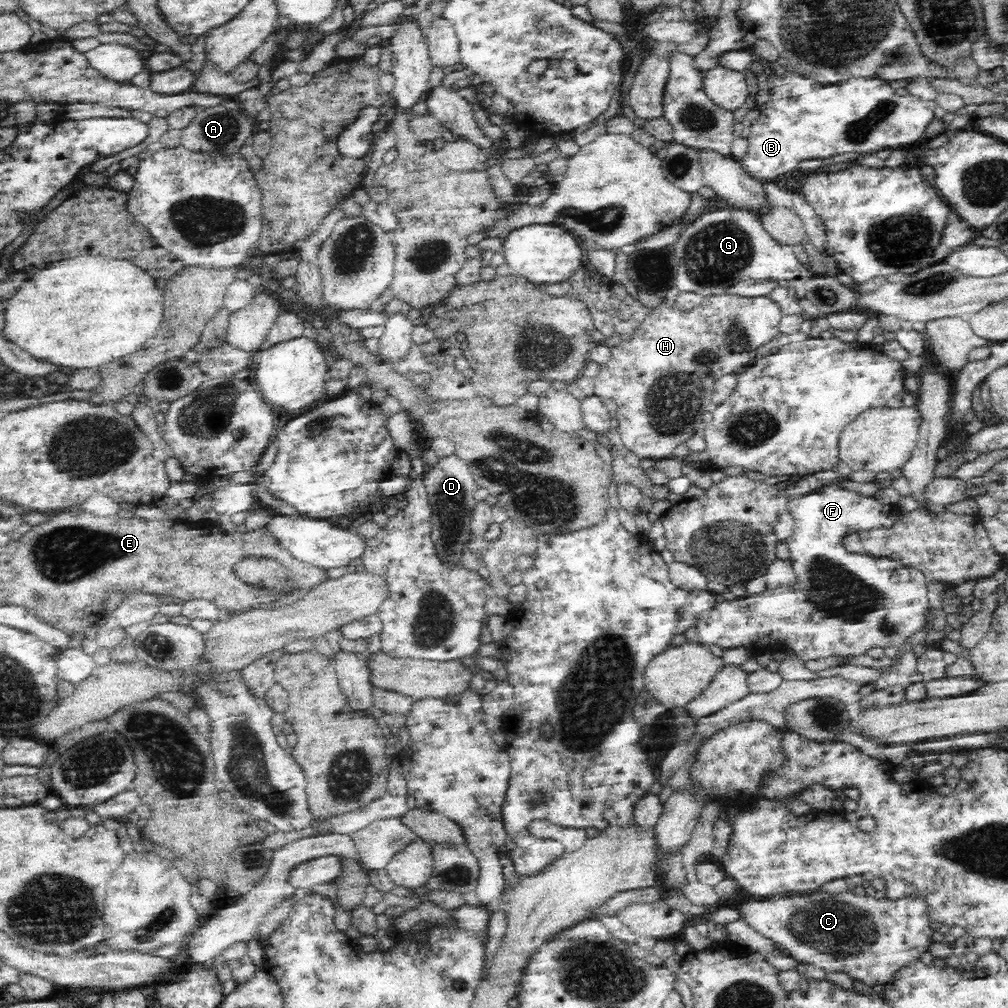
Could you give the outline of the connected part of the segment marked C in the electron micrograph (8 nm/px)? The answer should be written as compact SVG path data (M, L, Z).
M850 890L836 894L818 891L780 900L750 897L736 909L740 911L740 920L772 940L775 948L784 955L796 959L798 963L819 966L826 974L844 972L854 981L859 980L871 987L877 983L886 985L896 970L900 970L908 962L920 959L923 953L929 951L933 942L927 903L924 898L917 896L890 901L876 900L866 895L856 896Z

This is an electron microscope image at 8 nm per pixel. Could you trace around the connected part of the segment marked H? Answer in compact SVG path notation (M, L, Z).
M733 294L705 296L694 309L685 312L678 307L670 308L665 302L649 311L648 316L632 330L630 338L622 339L618 346L610 348L610 358L600 364L600 372L593 378L593 394L602 400L605 409L616 403L618 412L618 433L622 444L640 459L662 460L673 457L674 448L687 442L694 434L704 430L706 422L717 408L711 400L714 380L732 374L734 352L756 350L763 344L777 338L782 318L780 306L769 297L741 297Z

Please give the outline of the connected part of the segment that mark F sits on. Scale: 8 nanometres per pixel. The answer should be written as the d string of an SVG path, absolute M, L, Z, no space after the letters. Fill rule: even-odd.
M826 485L805 494L800 498L790 499L788 501L788 513L794 517L795 526L792 535L786 543L790 549L789 561L796 573L796 582L790 587L780 587L775 589L766 589L763 593L757 595L748 594L742 598L736 598L731 601L716 603L706 613L702 613L696 624L697 635L695 641L699 644L710 647L711 645L720 646L722 649L728 648L746 648L751 657L756 657L759 653L780 651L782 646L791 648L802 660L816 660L817 658L828 658L828 656L848 656L848 654L864 654L867 650L874 647L885 649L886 647L899 647L910 638L912 634L916 634L920 630L920 626L926 624L928 618L928 596L926 595L927 580L923 572L918 570L904 569L901 561L892 560L888 557L871 557L863 554L854 554L843 546L843 539L851 533L857 531L868 531L871 529L886 529L892 527L899 519L902 509L898 504L884 504L874 496L861 494L860 492L852 492L838 485Z

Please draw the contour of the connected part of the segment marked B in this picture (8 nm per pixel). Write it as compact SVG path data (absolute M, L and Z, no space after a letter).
M792 70L786 76L770 73L767 80L772 98L768 98L766 104L756 105L760 116L751 122L751 133L747 138L749 146L740 161L750 176L761 181L780 181L796 169L798 162L810 158L825 159L844 152L872 152L880 148L912 146L918 140L925 140L925 130L935 119L935 101L922 100L911 94L899 96L888 81L880 78L849 78L823 85Z

